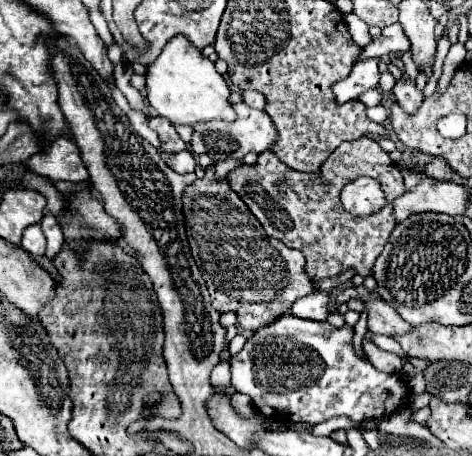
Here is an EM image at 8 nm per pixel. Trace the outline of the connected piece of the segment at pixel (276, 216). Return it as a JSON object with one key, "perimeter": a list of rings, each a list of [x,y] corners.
{"perimeter":[[[358,138],[342,142],[330,158],[322,164],[322,174],[306,174],[290,170],[276,154],[262,152],[256,166],[240,166],[230,174],[230,186],[240,194],[250,212],[258,218],[268,236],[282,240],[286,246],[300,250],[306,256],[306,276],[322,280],[336,276],[344,270],[354,270],[360,276],[370,276],[378,254],[388,242],[396,222],[394,210],[378,210],[368,216],[352,216],[342,208],[340,192],[344,184],[360,176],[370,176],[380,182],[386,202],[394,202],[406,192],[398,166],[390,160],[388,152],[372,138]]]}

